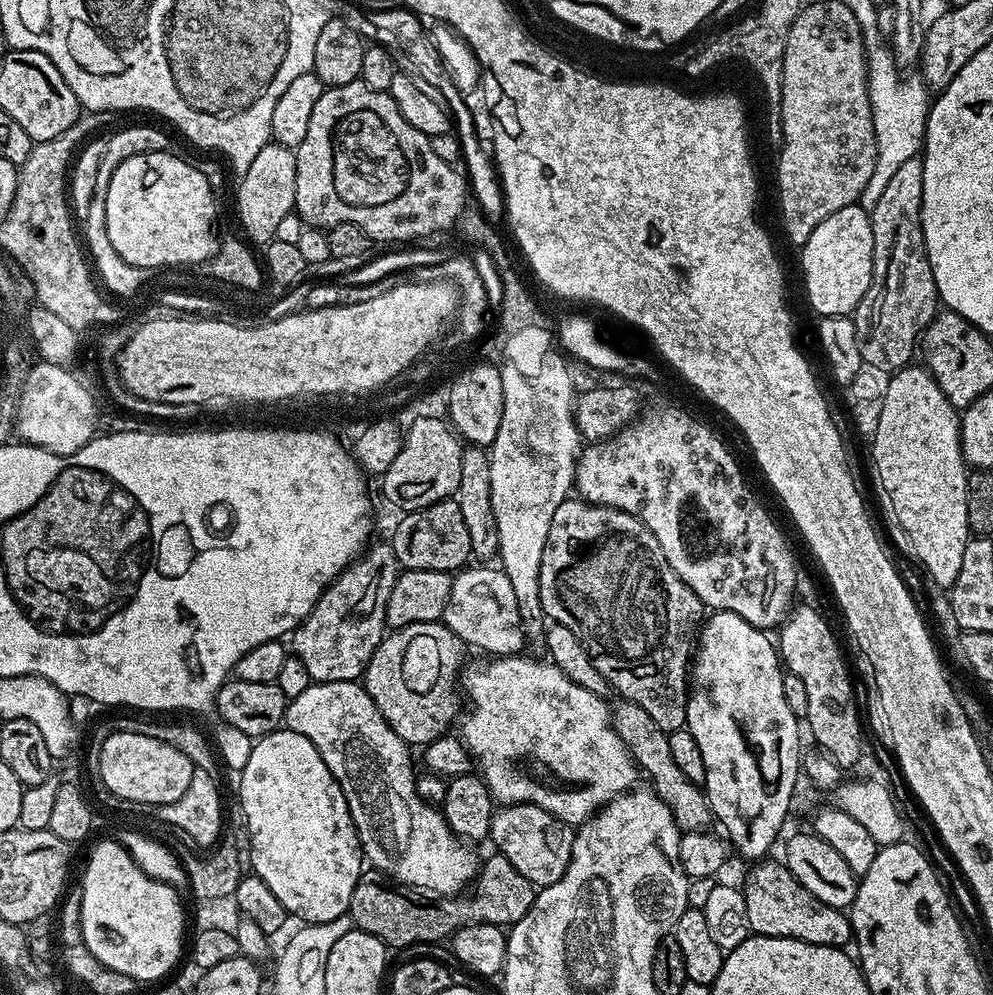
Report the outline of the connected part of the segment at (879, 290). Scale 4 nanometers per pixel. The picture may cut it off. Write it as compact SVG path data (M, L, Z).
M920 156L910 158L910 162L902 162L902 166L898 166L898 174L886 182L882 198L878 198L876 205L870 209L871 232L874 234L872 281L852 316L861 361L889 374L895 374L913 363L912 355L915 352L917 355L924 329L938 315L934 270L930 270L920 217L923 169L924 162Z

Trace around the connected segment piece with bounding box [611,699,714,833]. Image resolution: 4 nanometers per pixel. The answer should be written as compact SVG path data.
M621 699L619 703L617 708L615 705L611 709L612 729L616 731L618 738L622 738L628 753L642 769L643 775L645 772L652 779L650 784L656 795L666 802L666 806L670 806L681 833L705 831L709 827L708 823L713 823L714 820L712 808L708 805L703 787L690 782L686 774L682 774L682 770L675 764L674 758L670 755L668 733L663 732L658 722L654 722L654 718L650 718L650 714L642 710L642 706L626 699Z

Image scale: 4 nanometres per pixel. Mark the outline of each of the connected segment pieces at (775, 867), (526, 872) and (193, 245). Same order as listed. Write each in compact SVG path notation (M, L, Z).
M765 858L753 863L749 868L752 869L749 870L744 884L742 883L742 891L746 900L746 915L749 918L749 926L755 935L781 936L782 938L793 936L795 940L821 944L831 948L844 948L852 940L852 925L849 924L847 915L839 908L826 906L820 900L816 900L814 894L810 894L810 890L806 890L806 886L802 886L792 877L790 870L783 863L777 862L775 864L772 858Z
M506 804L492 813L491 843L496 843L495 851L508 859L510 866L535 884L537 889L550 886L566 874L566 866L572 853L574 832L554 814L533 804Z
M171 151L147 152L126 158L114 170L110 190L106 190L106 234L110 234L110 242L122 258L136 267L156 270L159 264L168 264L171 269L178 264L197 266L203 260L211 261L215 254L212 232L209 232L212 201L206 178L195 169L191 159L172 155Z

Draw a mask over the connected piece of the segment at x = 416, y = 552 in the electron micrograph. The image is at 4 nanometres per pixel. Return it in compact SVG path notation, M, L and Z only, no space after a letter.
M454 498L403 513L399 518L401 520L392 532L390 543L401 569L438 570L455 574L469 563L468 556L473 555L470 530L466 530L462 509Z

